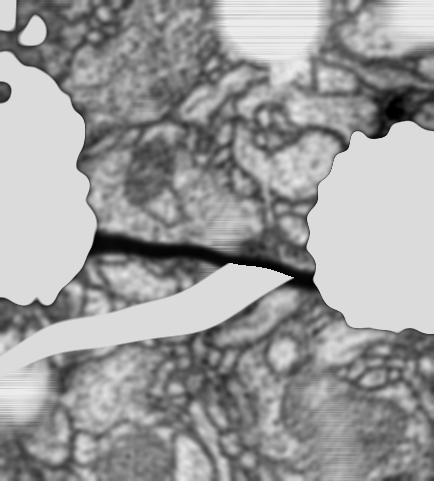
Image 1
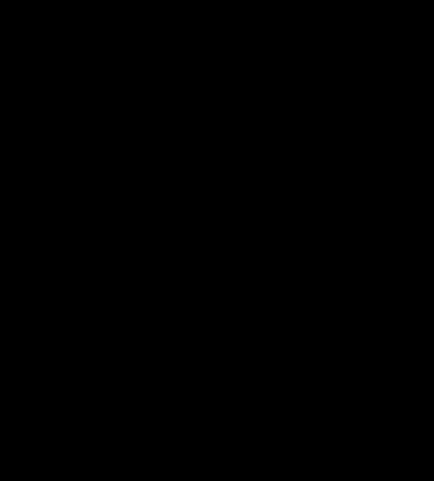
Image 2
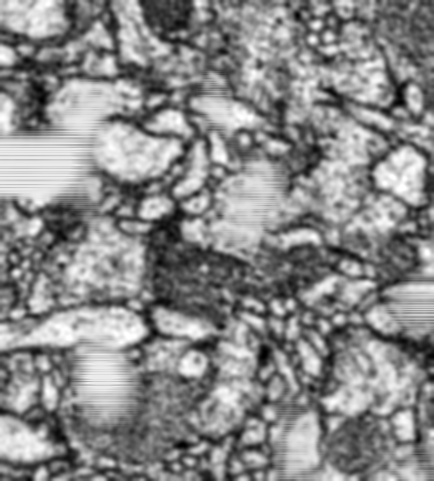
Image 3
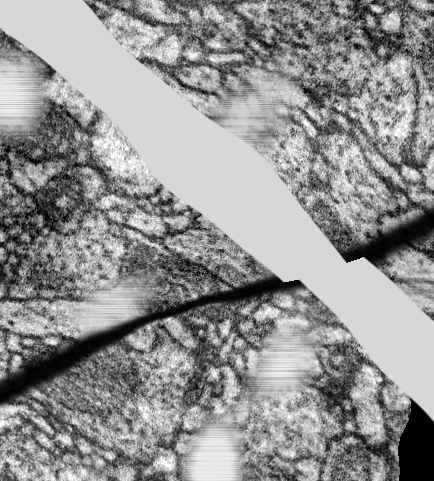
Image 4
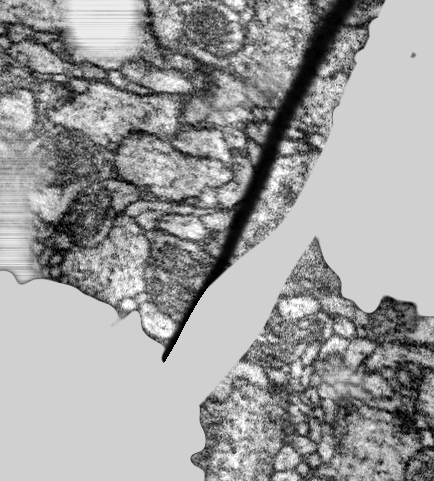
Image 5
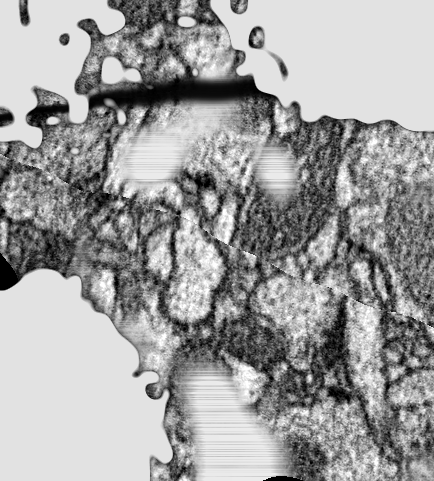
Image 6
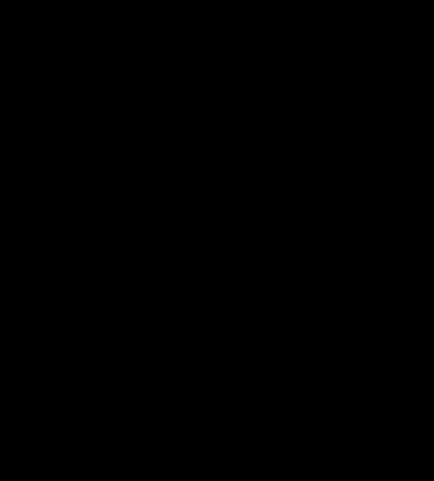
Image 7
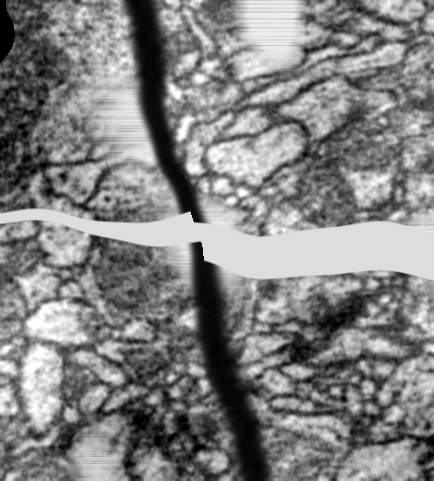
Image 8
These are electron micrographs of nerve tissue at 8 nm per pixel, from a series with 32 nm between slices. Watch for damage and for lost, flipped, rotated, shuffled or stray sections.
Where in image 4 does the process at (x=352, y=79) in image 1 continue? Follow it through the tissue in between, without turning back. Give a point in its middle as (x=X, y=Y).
(x=146, y=3)

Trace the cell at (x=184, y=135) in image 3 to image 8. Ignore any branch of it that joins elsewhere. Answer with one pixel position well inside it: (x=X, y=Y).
(x=251, y=121)

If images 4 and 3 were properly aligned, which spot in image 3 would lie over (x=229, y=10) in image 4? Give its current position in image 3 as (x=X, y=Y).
(x=182, y=45)

